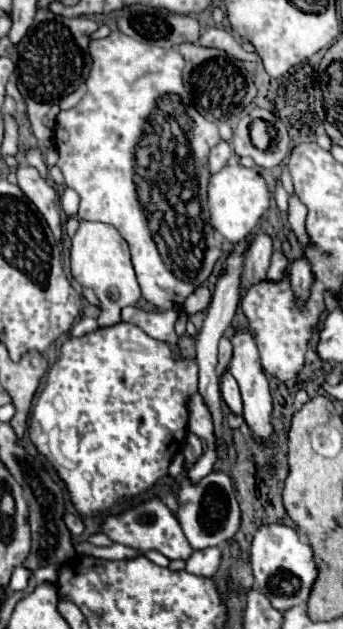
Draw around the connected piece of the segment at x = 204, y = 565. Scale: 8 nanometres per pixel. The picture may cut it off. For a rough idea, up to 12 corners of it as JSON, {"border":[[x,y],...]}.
{"border":[[219,548],[195,550],[187,572],[211,578],[221,564]]}

